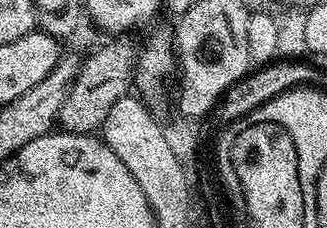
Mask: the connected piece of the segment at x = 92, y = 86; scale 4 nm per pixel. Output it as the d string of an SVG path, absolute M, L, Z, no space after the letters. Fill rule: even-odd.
M113 37L84 58L81 74L69 89L69 96L63 101L59 123L66 132L74 135L88 135L100 128L104 115L111 111L111 105L124 95L130 94L135 79L135 52L125 37Z

